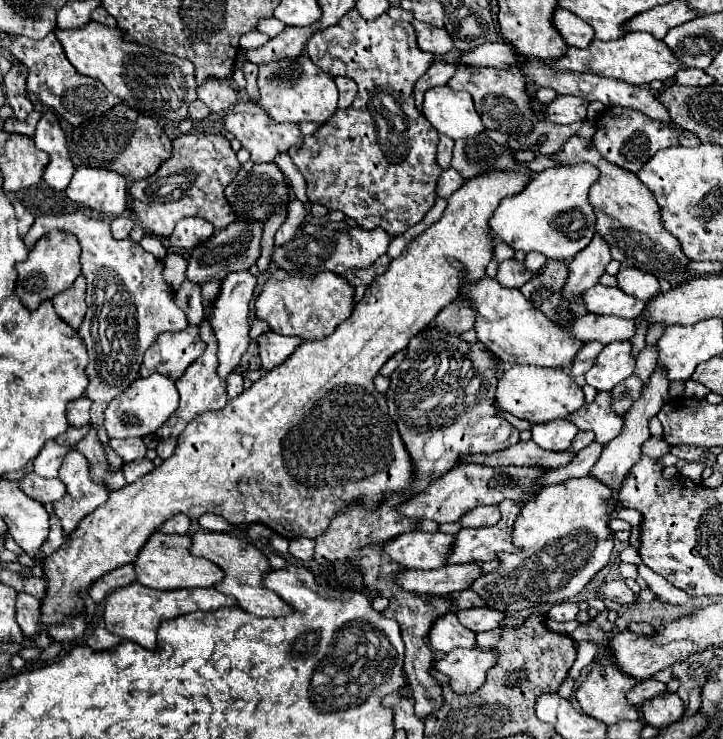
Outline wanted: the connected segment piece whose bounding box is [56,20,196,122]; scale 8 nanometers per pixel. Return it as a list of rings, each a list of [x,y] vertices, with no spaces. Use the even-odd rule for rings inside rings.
[[[88,22],[76,30],[56,28],[70,64],[84,76],[98,78],[112,94],[120,96],[124,104],[150,118],[168,118],[180,122],[186,118],[188,106],[196,100],[194,64],[190,60],[164,54],[160,50],[126,40],[120,28],[108,28],[98,22]]]

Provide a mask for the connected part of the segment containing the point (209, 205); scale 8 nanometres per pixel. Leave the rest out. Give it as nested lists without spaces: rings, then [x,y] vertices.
[[[184,134],[172,144],[172,156],[164,160],[150,178],[138,180],[130,186],[134,214],[156,236],[170,236],[176,222],[186,216],[204,218],[214,224],[216,230],[226,228],[234,222],[234,210],[224,196],[224,188],[242,168],[230,140],[222,134]]]

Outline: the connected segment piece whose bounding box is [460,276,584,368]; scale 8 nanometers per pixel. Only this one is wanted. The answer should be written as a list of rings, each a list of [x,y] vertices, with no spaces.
[[[484,276],[476,284],[464,284],[460,296],[464,298],[464,294],[470,294],[470,298],[478,302],[478,340],[484,342],[502,362],[530,364],[540,368],[568,368],[578,350],[584,346],[584,342],[536,310],[518,288],[504,288],[498,284],[498,280]]]

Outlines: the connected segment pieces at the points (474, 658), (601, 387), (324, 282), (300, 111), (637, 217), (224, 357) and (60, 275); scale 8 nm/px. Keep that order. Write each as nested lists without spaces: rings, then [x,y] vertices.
[[[480,648],[474,650],[452,650],[440,662],[436,662],[436,670],[446,674],[450,680],[450,688],[458,696],[474,694],[486,680],[488,668],[494,664],[494,650],[482,652]]]
[[[616,340],[602,348],[596,364],[586,372],[586,382],[598,392],[610,392],[618,382],[634,372],[634,356],[630,340]]]
[[[274,270],[256,300],[256,318],[264,320],[270,330],[278,334],[298,336],[302,340],[320,340],[352,314],[352,298],[354,288],[348,286],[348,282],[344,282],[344,278],[338,274],[326,272],[306,278],[304,274],[286,274],[284,270]]]
[[[306,50],[298,58],[284,58],[270,64],[260,64],[258,74],[260,98],[256,104],[274,120],[274,122],[316,122],[324,124],[338,110],[338,90],[334,78],[322,72],[306,54]]]
[[[572,136],[560,152],[554,156],[560,164],[578,164],[590,162],[600,168],[598,182],[590,188],[590,204],[596,212],[596,232],[606,236],[612,258],[620,264],[638,268],[642,272],[652,272],[658,280],[668,280],[672,288],[682,286],[690,280],[688,274],[688,256],[682,252],[680,242],[662,226],[660,206],[656,204],[650,190],[638,180],[636,174],[622,170],[620,166],[608,164],[600,158],[598,150],[592,146],[592,140]]]
[[[250,270],[230,272],[230,274],[226,274],[222,278],[220,294],[214,298],[214,302],[210,306],[208,320],[210,320],[210,326],[214,328],[214,334],[216,334],[218,346],[220,346],[220,350],[218,350],[218,360],[220,360],[218,374],[222,378],[226,378],[240,364],[242,354],[250,346],[250,338],[248,338],[248,332],[250,332],[248,312],[250,312],[250,300],[252,300],[254,288],[256,288],[256,276],[250,274]]]
[[[64,230],[48,232],[48,236],[42,236],[36,246],[30,248],[30,254],[24,262],[16,264],[18,270],[18,286],[16,294],[18,298],[30,308],[36,310],[42,300],[52,298],[54,294],[66,290],[72,286],[72,282],[80,276],[80,244],[74,234],[68,234]]]

